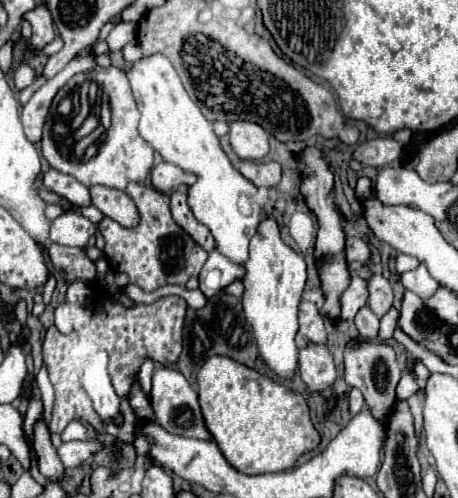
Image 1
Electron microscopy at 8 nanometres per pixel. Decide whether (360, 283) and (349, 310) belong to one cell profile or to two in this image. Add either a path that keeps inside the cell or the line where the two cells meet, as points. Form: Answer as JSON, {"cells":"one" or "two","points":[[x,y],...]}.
{"cells":"one","points":[[352,297]]}

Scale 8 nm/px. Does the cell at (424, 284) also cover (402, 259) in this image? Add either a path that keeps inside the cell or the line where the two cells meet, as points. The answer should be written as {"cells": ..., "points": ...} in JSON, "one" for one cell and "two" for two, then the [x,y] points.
{"cells":"two","points":[[405,273],[409,270],[414,270],[420,263]]}

